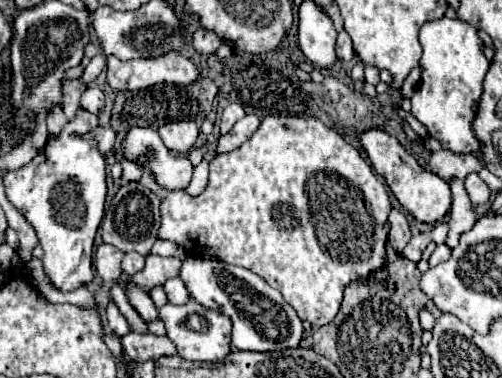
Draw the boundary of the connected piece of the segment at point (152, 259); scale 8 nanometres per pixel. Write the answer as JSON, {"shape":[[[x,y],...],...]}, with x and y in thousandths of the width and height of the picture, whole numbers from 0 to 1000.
{"shape":[[[295,675],[295,680],[291,680],[291,706],[263,733],[263,749],[275,754],[283,770],[299,775],[303,796],[307,796],[315,812],[323,812],[323,807],[335,802],[323,754],[327,754],[335,738],[351,733],[351,728],[359,722],[359,706],[363,706],[363,685],[355,685],[355,680]]]}

